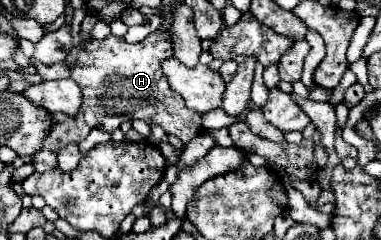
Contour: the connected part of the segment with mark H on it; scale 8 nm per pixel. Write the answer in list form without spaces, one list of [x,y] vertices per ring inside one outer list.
[[[152,32],[138,44],[128,44],[124,38],[110,34],[104,40],[90,40],[82,50],[76,48],[74,54],[66,58],[66,62],[72,68],[72,80],[82,88],[82,110],[78,112],[76,120],[66,118],[64,114],[54,116],[54,130],[50,132],[50,138],[46,138],[42,150],[34,154],[34,168],[38,172],[52,170],[56,166],[56,154],[62,146],[84,140],[92,128],[114,132],[124,120],[132,122],[138,118],[148,124],[158,124],[166,134],[178,136],[184,144],[198,136],[202,130],[200,114],[190,110],[184,98],[180,98],[180,94],[170,88],[166,74],[160,68],[160,62],[172,56],[174,42],[170,32]]]

